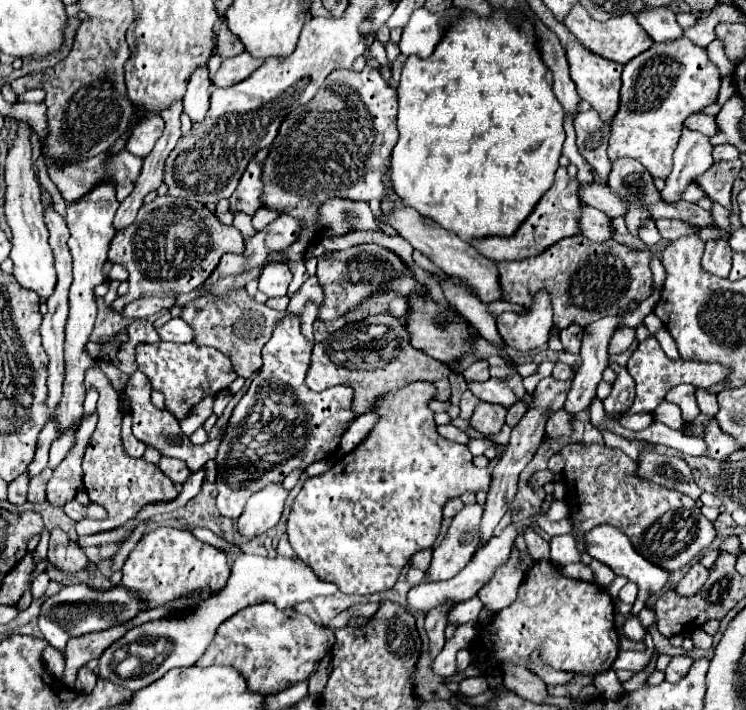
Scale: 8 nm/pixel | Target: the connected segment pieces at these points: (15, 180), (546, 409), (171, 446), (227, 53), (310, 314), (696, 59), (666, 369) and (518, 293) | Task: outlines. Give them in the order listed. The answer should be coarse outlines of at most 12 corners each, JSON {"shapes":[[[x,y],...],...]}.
{"shapes":[[[30,126],[6,158],[14,278],[48,300],[54,254],[42,218]],[[544,378],[492,468],[480,524],[488,540],[516,496],[520,472],[544,438],[572,380]],[[142,372],[124,394],[132,432],[164,456],[180,458],[198,472],[215,459],[221,439],[194,445],[176,416],[158,410]],[[228,22],[218,30],[218,54],[238,56],[244,50],[242,40],[232,36]],[[312,304],[304,308],[300,322],[302,334],[308,340],[312,336],[312,324],[316,320],[318,308],[312,308]],[[688,38],[624,66],[608,158],[672,172],[686,116],[718,68]],[[654,336],[628,360],[636,398],[626,414],[654,412],[682,382],[708,388],[728,370],[668,360]],[[562,238],[496,262],[502,298],[548,288],[554,322],[588,326],[652,294],[650,250]]]}

